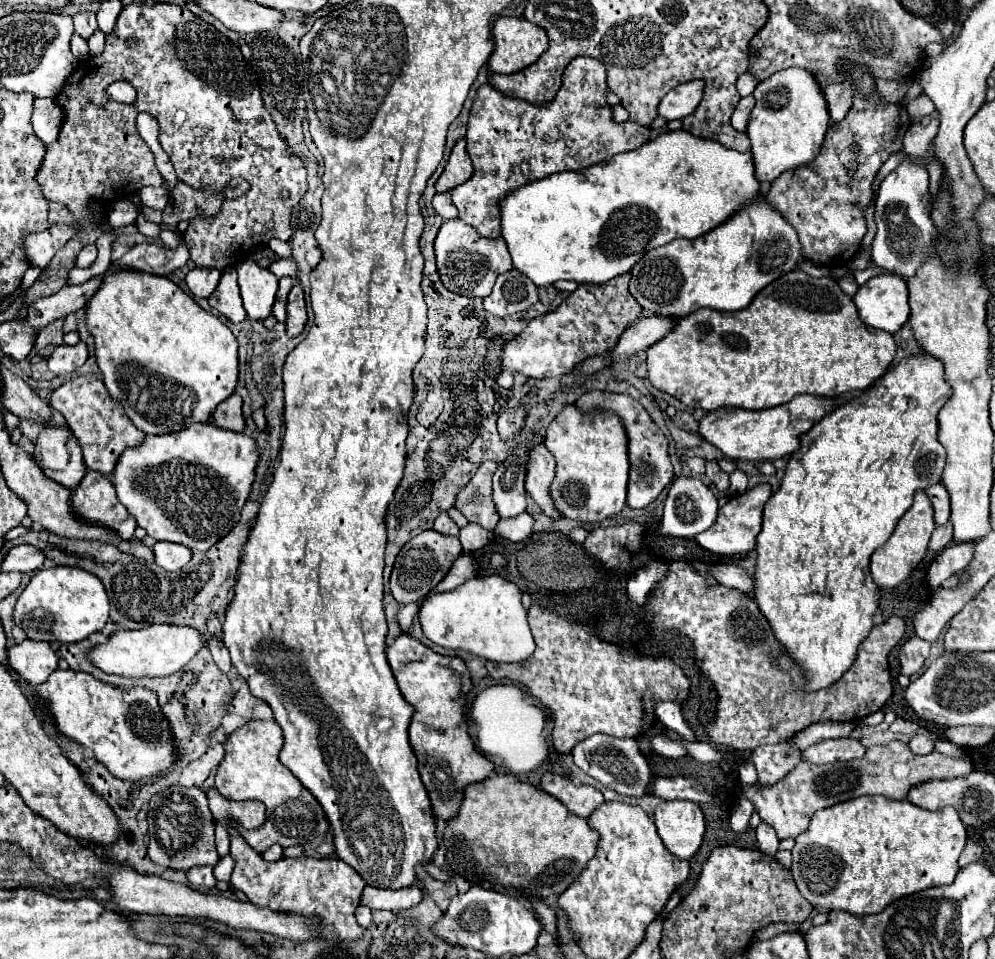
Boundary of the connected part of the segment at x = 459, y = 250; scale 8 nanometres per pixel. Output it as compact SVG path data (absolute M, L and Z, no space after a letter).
M461 219L445 221L435 239L435 255L437 255L437 269L443 285L459 295L469 297L487 297L497 275L511 271L511 255L503 239L487 239L481 237L475 229L471 229Z

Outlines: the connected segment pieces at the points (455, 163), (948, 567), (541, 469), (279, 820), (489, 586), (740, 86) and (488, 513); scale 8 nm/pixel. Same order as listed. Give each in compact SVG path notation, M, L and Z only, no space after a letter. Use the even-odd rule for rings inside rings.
M459 139L451 151L451 157L449 157L441 177L435 183L437 193L445 193L445 191L451 191L451 189L463 185L467 179L471 179L471 175L473 175L473 167L471 167L471 159L465 149L465 139Z
M961 543L961 545L945 547L929 567L929 573L927 573L929 583L941 585L955 571L965 569L969 561L973 559L973 551L975 551L975 543Z
M541 443L531 449L525 487L527 487L527 493L531 495L531 499L541 507L541 511L549 519L557 521L563 515L557 511L555 503L551 503L551 489L549 487L553 483L553 477L555 477L555 459L547 451L547 447Z
M249 721L227 737L225 757L219 763L215 775L215 787L225 799L257 799L265 803L265 825L257 831L243 831L247 843L259 853L275 843L279 843L283 849L291 845L305 845L315 837L323 837L329 831L329 821L319 801L287 767L283 767L283 763L279 763L281 747L283 731L275 721Z
M501 575L475 577L467 583L423 601L419 621L425 635L443 647L465 649L487 661L521 661L535 651L535 641L527 625L527 611L521 605L521 591Z
M743 73L739 77L739 81L737 81L737 91L739 91L739 95L751 95L753 89L755 89L755 85L757 85L755 77L749 75L749 73Z
M497 461L481 463L473 479L467 483L467 487L457 493L457 503L455 503L455 507L467 517L467 521L473 521L487 531L495 531L501 519L491 499L491 493L493 493L491 477L495 467L497 467Z

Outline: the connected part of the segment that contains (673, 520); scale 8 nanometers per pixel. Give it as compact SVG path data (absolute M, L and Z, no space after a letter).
M677 477L669 489L667 501L665 501L665 513L661 519L661 527L659 533L661 535L697 535L705 529L709 529L715 523L719 505L717 499L713 497L711 489L695 477Z

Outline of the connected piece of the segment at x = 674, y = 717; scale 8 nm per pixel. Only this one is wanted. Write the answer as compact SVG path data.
M657 701L657 703L655 703L655 714L663 725L675 729L675 731L677 731L679 735L683 735L685 739L695 741L695 735L693 735L693 731L685 725L685 721L683 721L683 717L681 717L681 709L679 709L677 703Z

